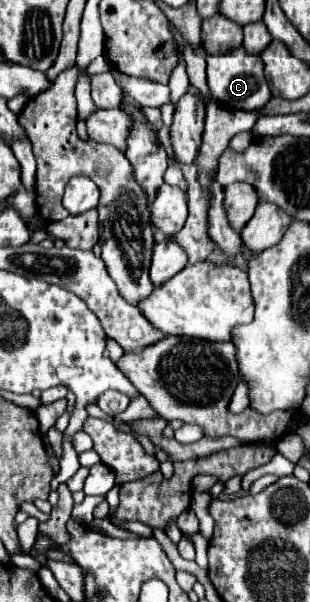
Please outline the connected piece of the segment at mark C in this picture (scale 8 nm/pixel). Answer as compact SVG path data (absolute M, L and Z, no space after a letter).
M243 47L223 55L207 55L207 85L211 97L221 105L225 105L227 109L255 111L265 107L265 103L269 103L271 99L269 85L263 77L261 59L257 55L247 55Z

